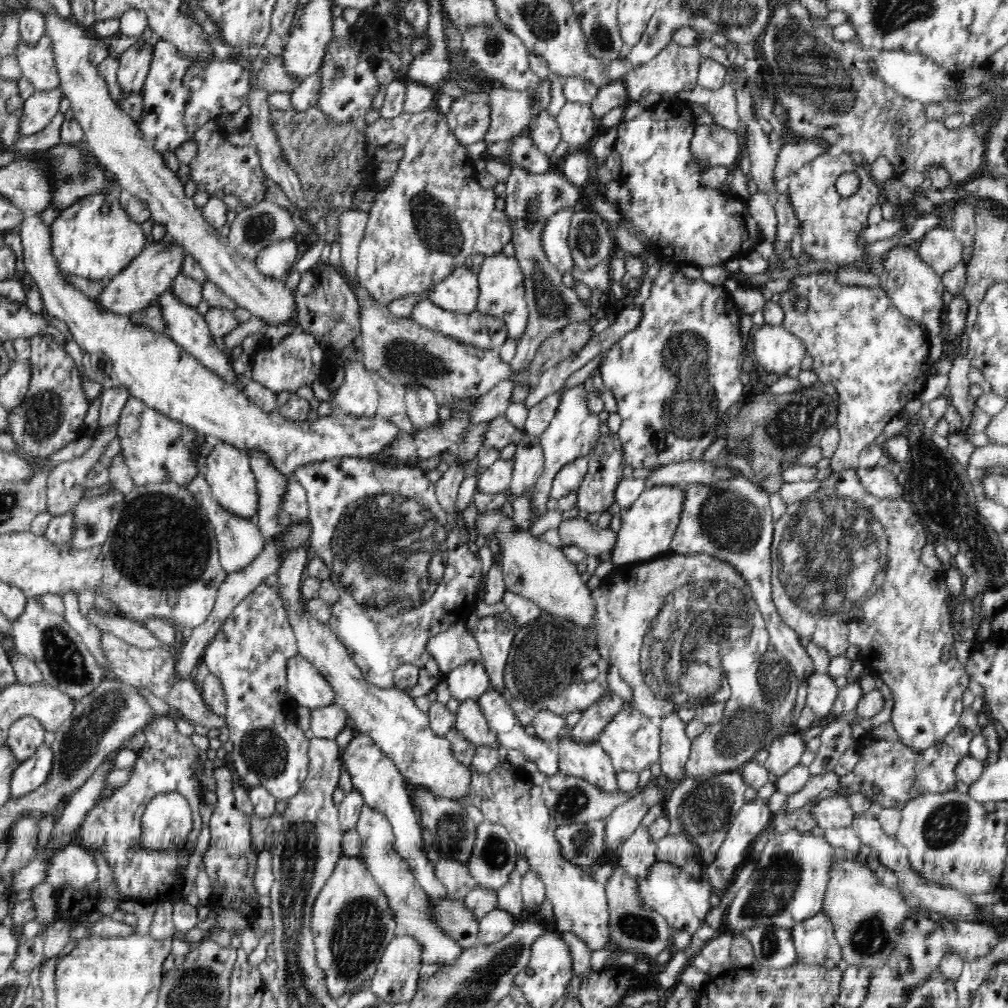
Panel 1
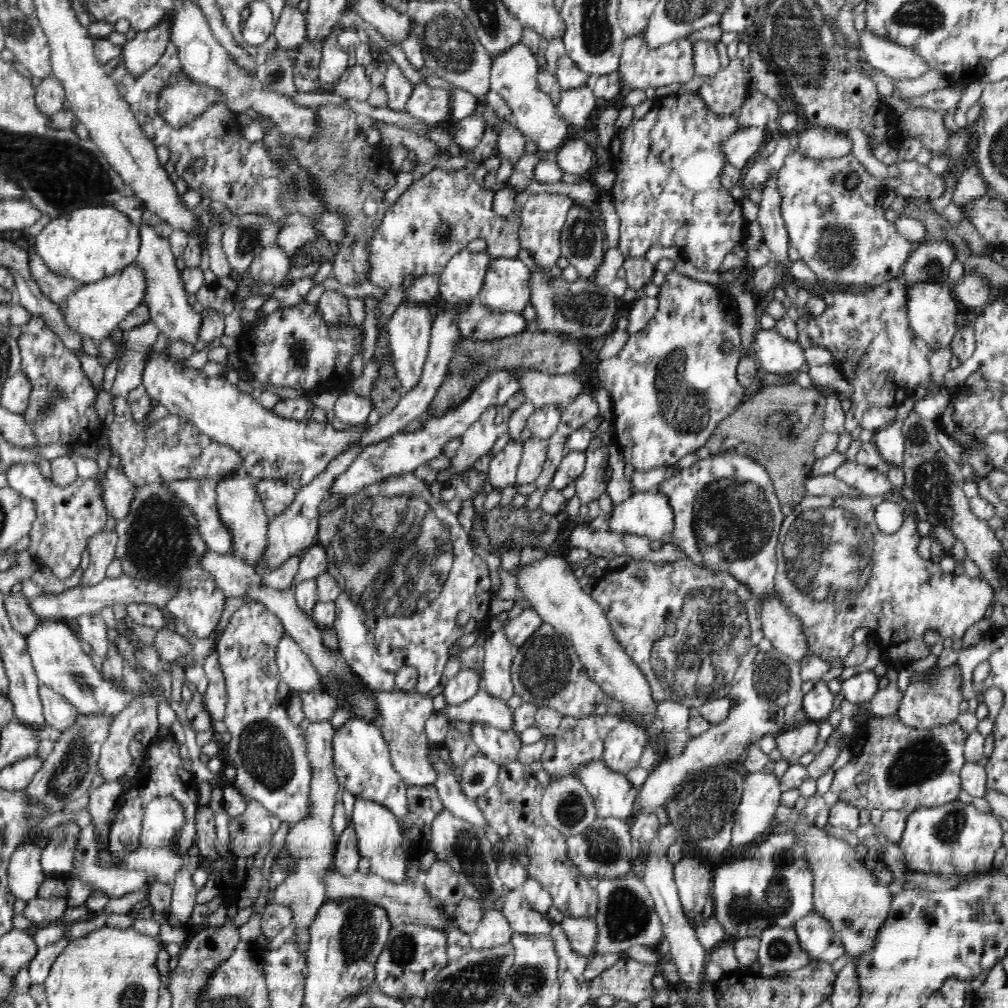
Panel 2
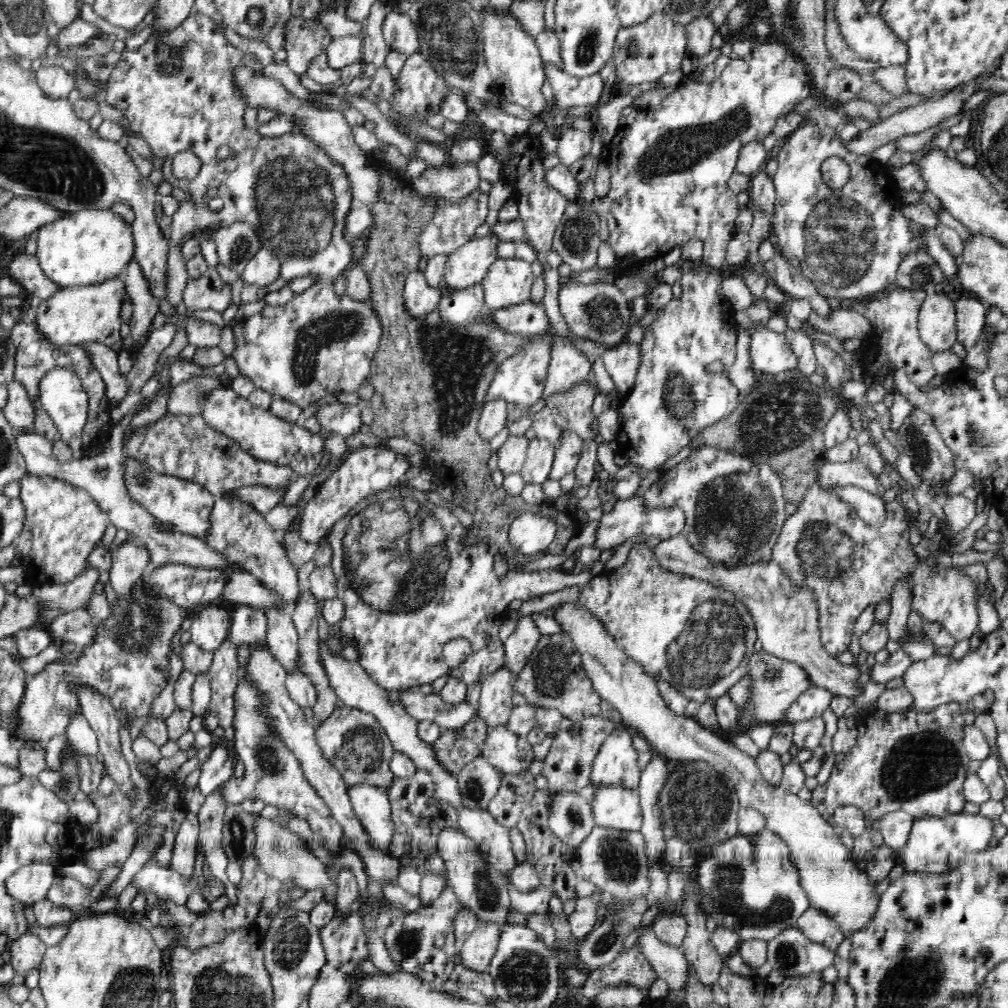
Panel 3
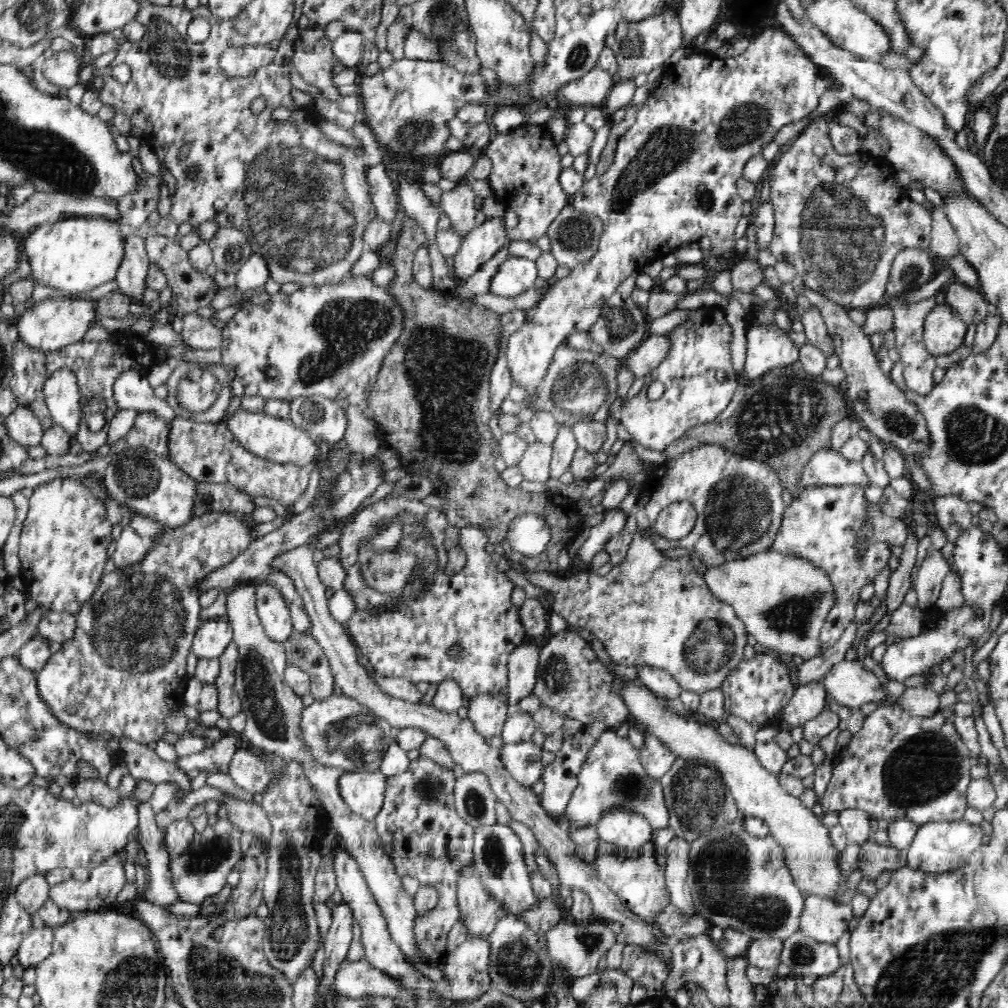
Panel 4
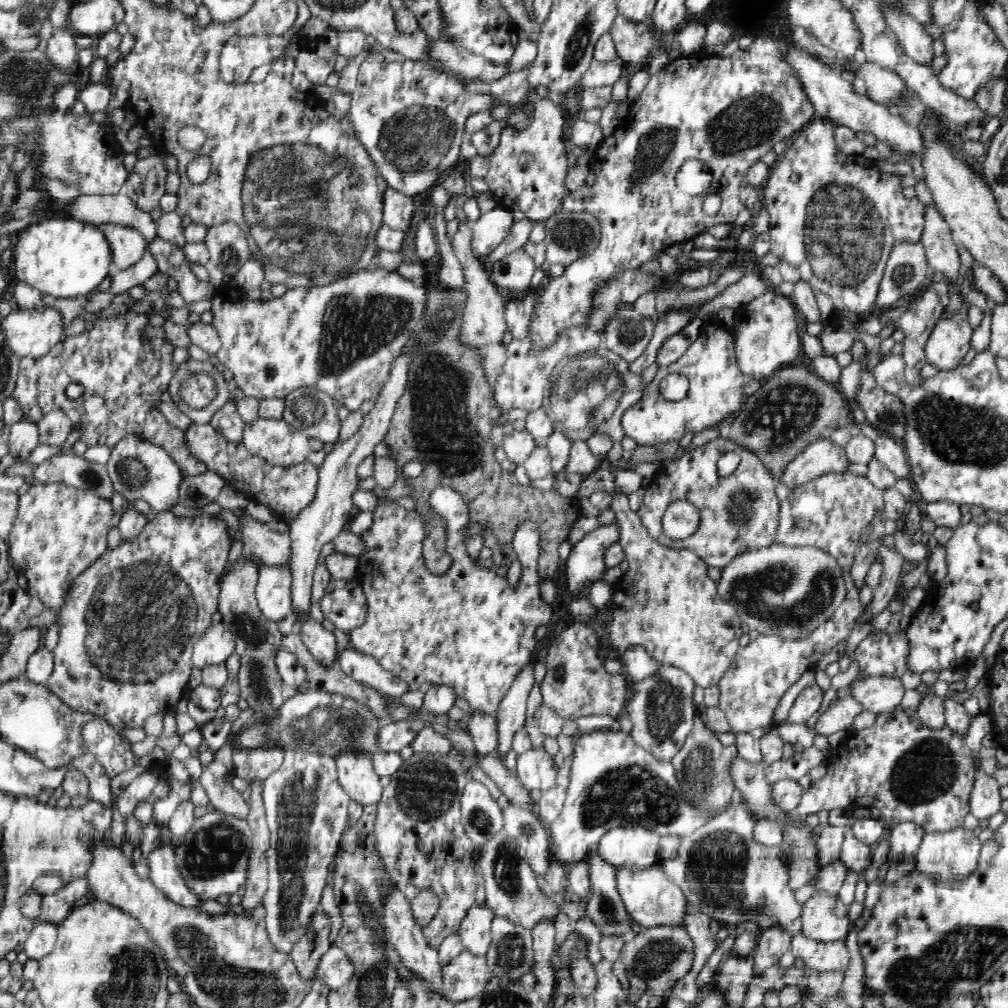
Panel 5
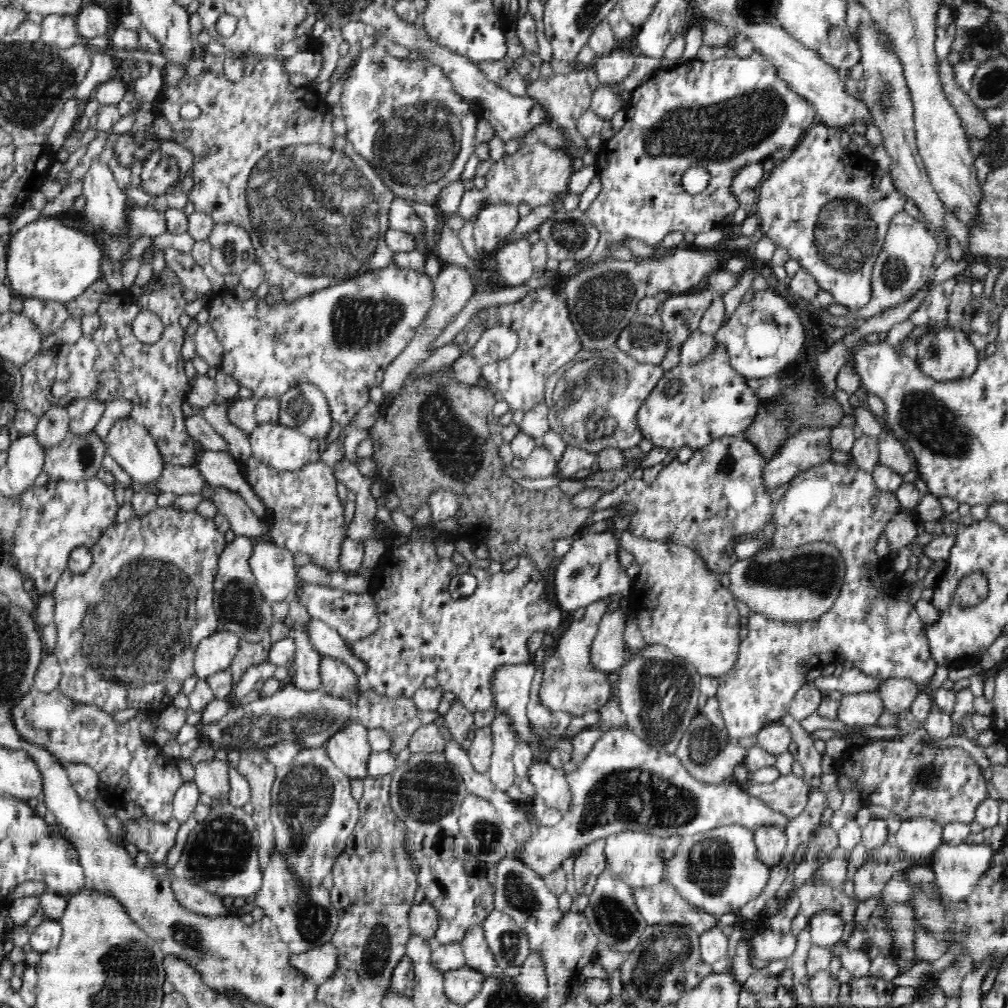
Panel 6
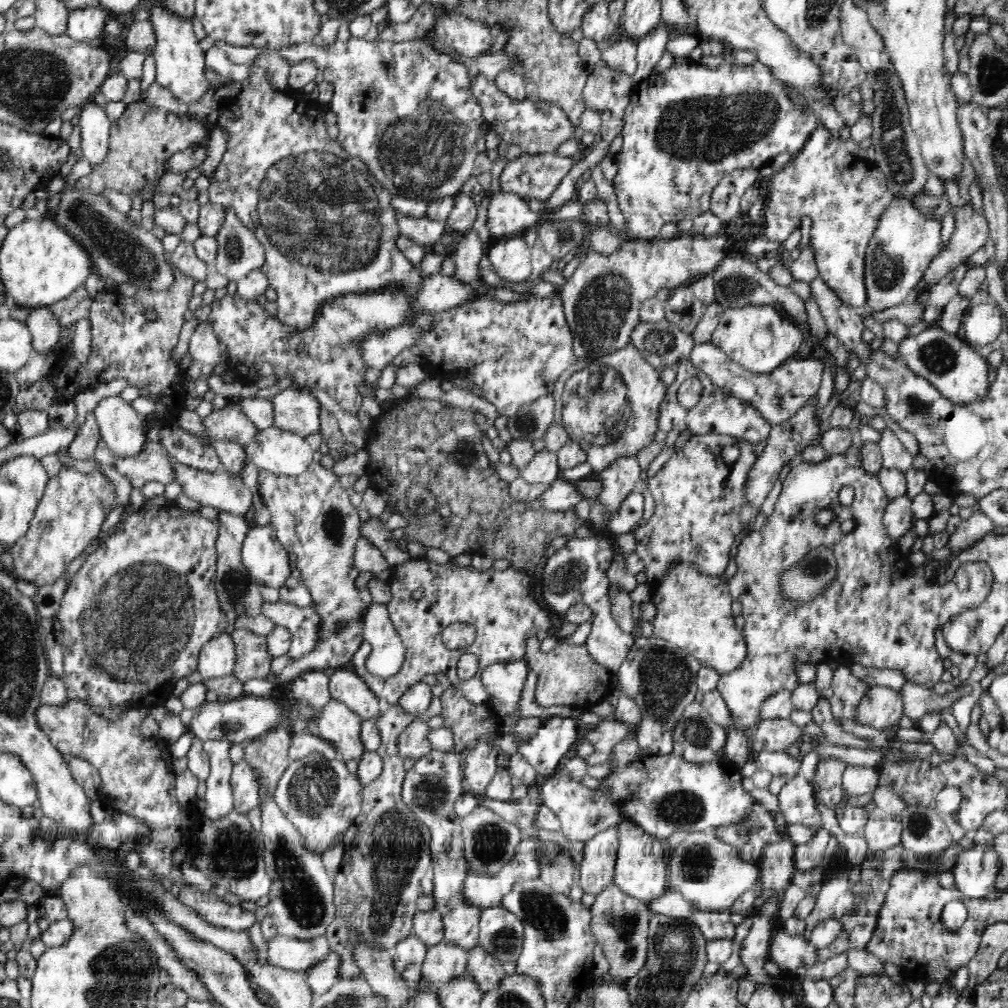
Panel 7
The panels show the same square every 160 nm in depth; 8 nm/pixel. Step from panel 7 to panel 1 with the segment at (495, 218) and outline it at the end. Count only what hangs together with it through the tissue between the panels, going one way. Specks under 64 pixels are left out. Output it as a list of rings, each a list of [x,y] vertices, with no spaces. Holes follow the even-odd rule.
[[[466,264],[458,266],[446,278],[427,291],[427,298],[436,306],[456,314],[470,314],[477,310],[479,282]]]

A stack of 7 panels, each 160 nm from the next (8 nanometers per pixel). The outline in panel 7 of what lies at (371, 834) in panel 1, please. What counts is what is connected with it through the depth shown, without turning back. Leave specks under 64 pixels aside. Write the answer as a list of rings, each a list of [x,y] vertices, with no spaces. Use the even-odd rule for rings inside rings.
[[[331,698],[317,712],[315,733],[335,748],[340,760],[359,761],[366,751],[360,740],[362,721],[357,712],[352,712],[341,701]]]

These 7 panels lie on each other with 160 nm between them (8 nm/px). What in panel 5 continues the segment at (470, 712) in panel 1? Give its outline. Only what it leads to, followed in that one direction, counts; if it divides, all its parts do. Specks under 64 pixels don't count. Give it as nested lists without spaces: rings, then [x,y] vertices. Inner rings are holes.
[[[543,747],[530,748],[526,752],[517,754],[517,779],[526,789],[545,792],[555,785],[557,766],[553,756]]]

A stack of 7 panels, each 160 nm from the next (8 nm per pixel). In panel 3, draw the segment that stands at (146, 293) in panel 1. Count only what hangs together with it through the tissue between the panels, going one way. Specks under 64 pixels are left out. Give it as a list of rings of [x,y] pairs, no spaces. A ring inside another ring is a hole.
[[[122,276],[105,280],[104,283],[88,287],[66,287],[54,292],[48,300],[36,303],[37,319],[34,321],[40,337],[51,346],[85,344],[96,342],[117,351],[126,341],[120,336],[120,308],[124,304],[126,289]]]

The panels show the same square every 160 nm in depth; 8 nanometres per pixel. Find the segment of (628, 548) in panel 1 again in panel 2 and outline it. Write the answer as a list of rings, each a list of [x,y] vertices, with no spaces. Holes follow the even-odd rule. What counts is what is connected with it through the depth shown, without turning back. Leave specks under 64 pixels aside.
[[[657,489],[638,491],[613,508],[608,523],[609,532],[646,537],[662,546],[672,542],[675,514],[666,495],[659,494]]]

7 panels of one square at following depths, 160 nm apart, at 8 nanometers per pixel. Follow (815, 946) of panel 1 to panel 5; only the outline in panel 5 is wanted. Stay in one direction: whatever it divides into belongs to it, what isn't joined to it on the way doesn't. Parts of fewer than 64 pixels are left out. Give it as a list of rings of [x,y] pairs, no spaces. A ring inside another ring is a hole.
[[[815,891],[812,896],[803,904],[801,923],[802,933],[806,938],[817,940],[823,943],[833,943],[844,940],[850,928],[848,917],[849,906],[842,903],[838,894],[829,895],[824,891]]]

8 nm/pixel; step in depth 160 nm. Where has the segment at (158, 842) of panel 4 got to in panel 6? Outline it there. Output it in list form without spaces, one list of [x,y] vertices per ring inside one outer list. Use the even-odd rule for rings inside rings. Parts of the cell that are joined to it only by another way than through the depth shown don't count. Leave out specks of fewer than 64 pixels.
[[[175,877],[172,879],[171,887],[178,902],[196,914],[209,917],[222,916],[222,918],[236,917],[230,908],[224,907],[223,897],[208,892],[197,884]]]

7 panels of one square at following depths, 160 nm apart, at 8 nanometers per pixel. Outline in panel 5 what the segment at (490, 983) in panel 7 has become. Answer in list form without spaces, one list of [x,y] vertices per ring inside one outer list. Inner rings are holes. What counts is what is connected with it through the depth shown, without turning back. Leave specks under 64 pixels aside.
[[[486,904],[469,908],[457,932],[468,952],[480,956],[488,952],[492,940],[491,922],[495,915]]]

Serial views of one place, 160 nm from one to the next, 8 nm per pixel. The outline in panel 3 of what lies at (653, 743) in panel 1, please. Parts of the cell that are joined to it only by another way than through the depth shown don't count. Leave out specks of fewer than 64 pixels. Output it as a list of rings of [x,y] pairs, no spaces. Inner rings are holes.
[[[618,727],[600,747],[594,762],[590,785],[586,788],[590,804],[594,800],[593,791],[596,788],[626,787],[626,790],[636,790],[639,786],[641,770],[638,766],[639,752],[632,745],[633,731]]]

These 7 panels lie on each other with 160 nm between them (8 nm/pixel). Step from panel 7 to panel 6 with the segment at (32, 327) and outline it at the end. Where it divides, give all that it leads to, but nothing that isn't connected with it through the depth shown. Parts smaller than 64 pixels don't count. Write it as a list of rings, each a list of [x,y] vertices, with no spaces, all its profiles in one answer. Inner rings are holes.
[[[23,299],[23,313],[32,320],[44,336],[56,334],[69,319],[65,303],[40,299]]]

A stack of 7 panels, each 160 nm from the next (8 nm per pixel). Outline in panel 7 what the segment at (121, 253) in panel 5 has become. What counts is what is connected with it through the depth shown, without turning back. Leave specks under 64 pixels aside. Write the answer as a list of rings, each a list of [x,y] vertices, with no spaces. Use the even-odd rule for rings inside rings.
[[[93,100],[80,106],[81,147],[79,156],[89,160],[92,167],[98,165],[106,156],[111,123],[104,106],[96,105]]]

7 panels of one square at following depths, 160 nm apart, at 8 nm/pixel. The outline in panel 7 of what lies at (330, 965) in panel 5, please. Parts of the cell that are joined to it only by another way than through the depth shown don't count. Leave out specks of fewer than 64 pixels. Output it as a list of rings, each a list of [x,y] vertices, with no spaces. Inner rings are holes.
[[[276,934],[268,940],[268,962],[288,970],[305,970],[330,950],[326,935],[310,940],[300,940]]]

